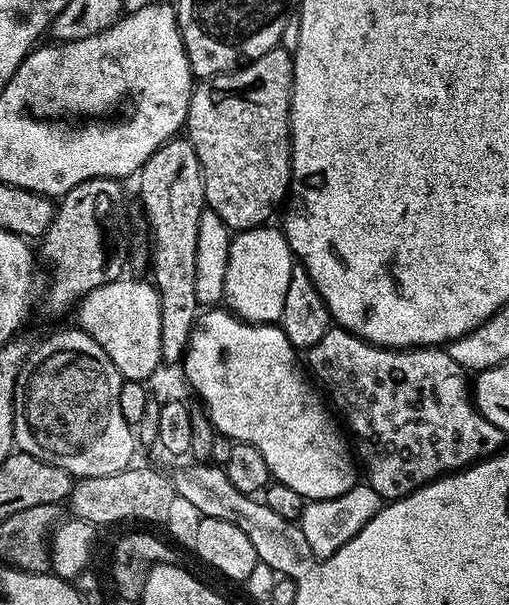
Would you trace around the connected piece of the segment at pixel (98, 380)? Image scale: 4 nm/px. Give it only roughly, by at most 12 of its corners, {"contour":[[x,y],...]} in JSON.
{"contour":[[85,331],[28,354],[16,447],[76,479],[138,451],[122,377]]}

